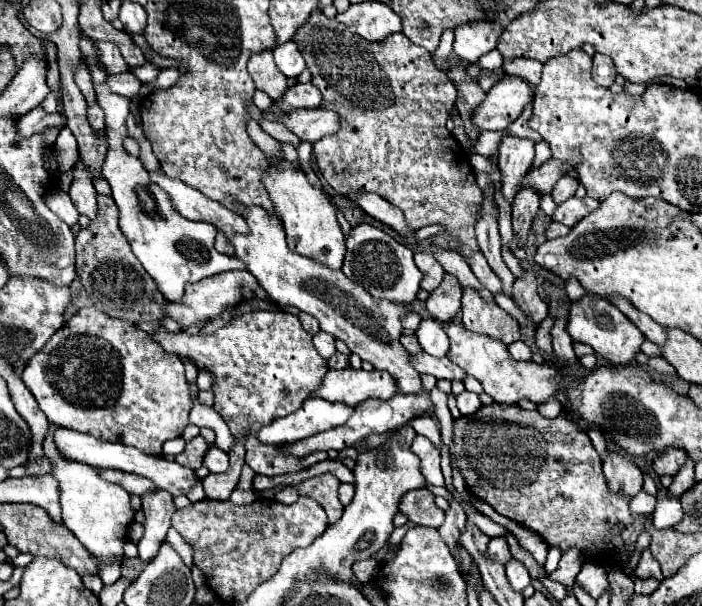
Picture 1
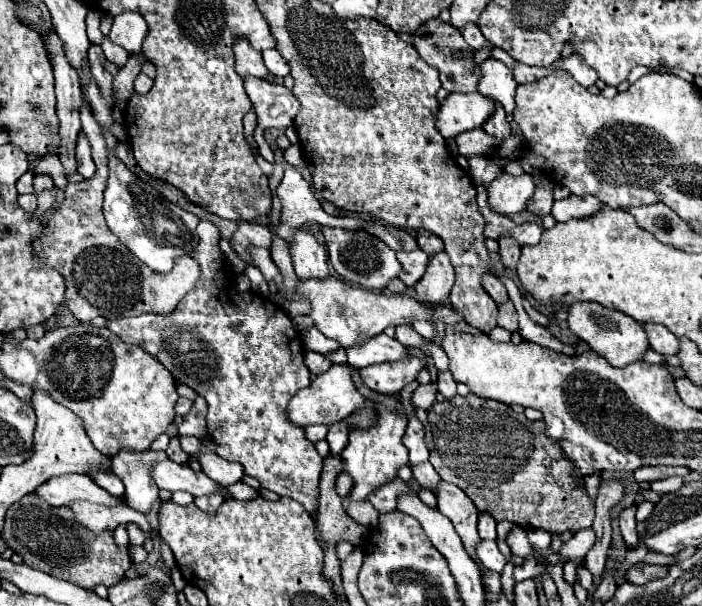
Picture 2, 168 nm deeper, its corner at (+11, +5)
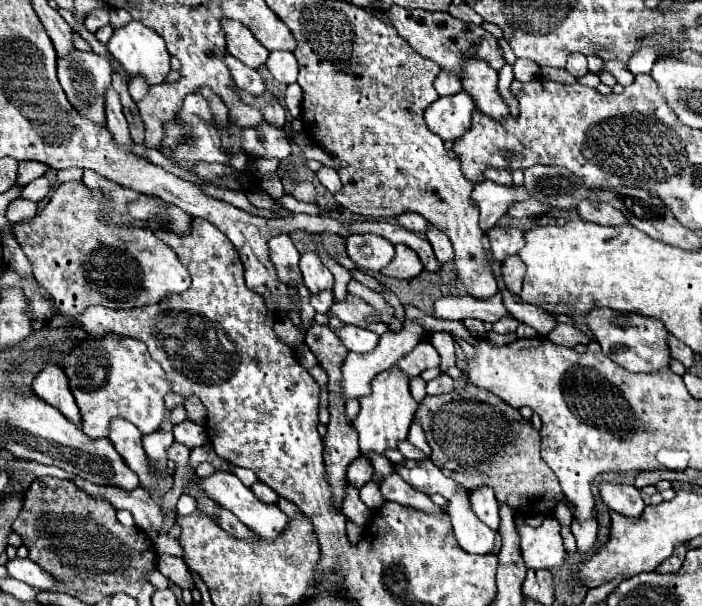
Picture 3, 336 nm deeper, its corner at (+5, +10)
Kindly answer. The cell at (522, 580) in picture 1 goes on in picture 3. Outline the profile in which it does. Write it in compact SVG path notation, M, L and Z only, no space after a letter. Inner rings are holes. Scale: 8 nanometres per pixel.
M462 492L448 502L448 514L452 520L454 536L458 544L472 554L492 554L494 550L494 532L478 520L472 508L466 504Z

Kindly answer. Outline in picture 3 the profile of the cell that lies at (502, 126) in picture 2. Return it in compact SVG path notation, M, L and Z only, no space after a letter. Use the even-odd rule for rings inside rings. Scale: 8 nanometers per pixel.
M470 56L470 64L466 64L466 80L462 80L462 86L464 90L470 90L480 112L494 120L508 118L510 108L498 92L498 72L494 68Z

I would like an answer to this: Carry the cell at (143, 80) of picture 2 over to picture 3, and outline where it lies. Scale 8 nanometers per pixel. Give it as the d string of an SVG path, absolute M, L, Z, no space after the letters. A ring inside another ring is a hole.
M134 76L134 80L130 80L130 86L128 86L128 88L130 88L130 96L132 96L132 100L138 102L138 100L142 100L142 96L148 94L150 84L146 82L144 76Z

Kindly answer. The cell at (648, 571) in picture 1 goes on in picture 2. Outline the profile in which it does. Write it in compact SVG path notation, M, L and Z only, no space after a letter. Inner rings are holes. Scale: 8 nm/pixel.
M636 505L624 509L620 515L618 515L618 521L620 521L620 531L622 531L622 537L624 537L624 543L636 547L638 545L638 535L636 535Z

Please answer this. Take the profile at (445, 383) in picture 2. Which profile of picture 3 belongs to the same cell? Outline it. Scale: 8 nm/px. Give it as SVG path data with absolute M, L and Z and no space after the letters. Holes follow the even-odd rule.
M432 332L430 334L430 342L432 346L438 350L442 362L440 362L440 370L444 372L446 368L454 366L454 338L448 332Z

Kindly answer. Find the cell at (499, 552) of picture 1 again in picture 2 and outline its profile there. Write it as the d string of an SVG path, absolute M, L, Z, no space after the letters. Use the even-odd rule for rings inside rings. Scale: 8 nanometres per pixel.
M490 513L478 515L478 535L482 539L496 539L496 521Z

